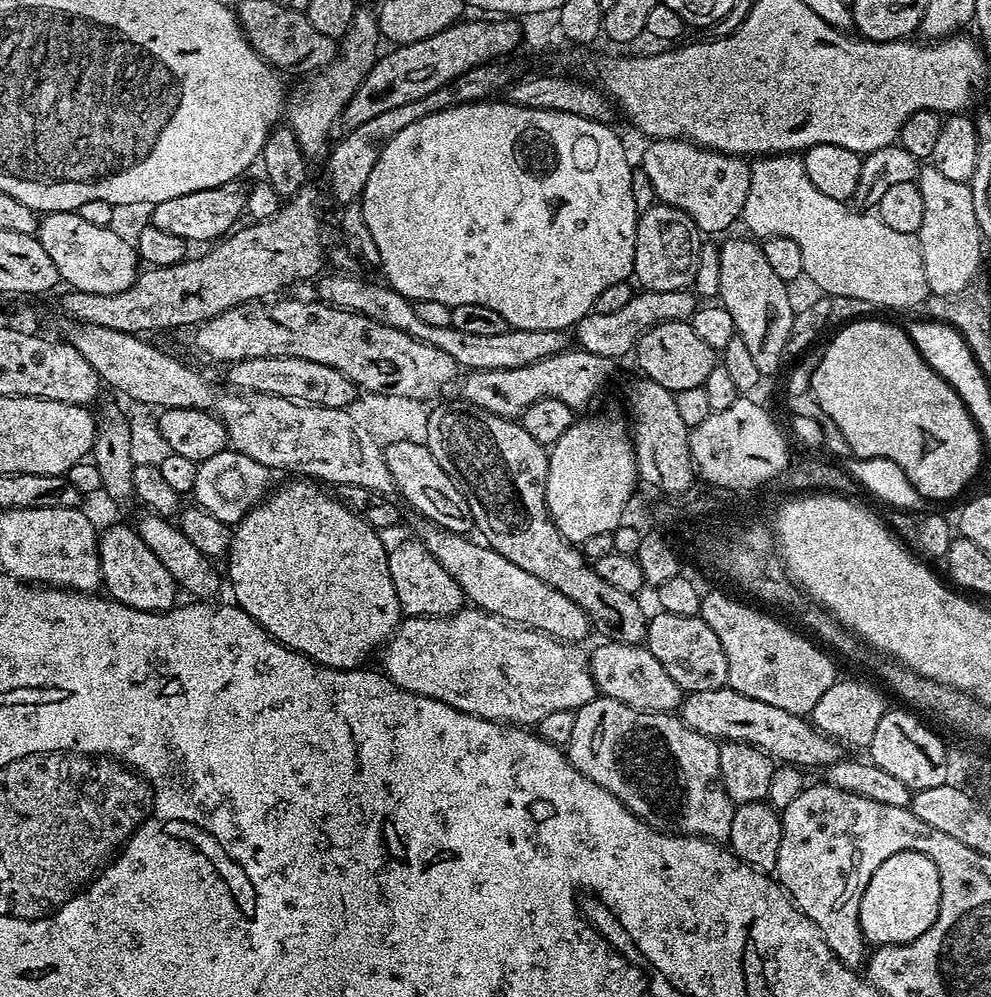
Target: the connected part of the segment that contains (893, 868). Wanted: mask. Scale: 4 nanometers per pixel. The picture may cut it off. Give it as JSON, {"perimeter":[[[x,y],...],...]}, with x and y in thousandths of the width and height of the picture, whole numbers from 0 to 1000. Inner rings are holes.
{"perimeter":[[[907,854],[894,861],[882,875],[867,909],[867,929],[873,944],[882,949],[914,949],[936,935],[950,908],[950,881],[936,858]]]}

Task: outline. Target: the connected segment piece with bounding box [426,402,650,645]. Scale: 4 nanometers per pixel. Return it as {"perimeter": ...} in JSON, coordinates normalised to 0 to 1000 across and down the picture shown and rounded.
{"perimeter":[[[471,403],[463,404],[444,405],[433,412],[431,447],[434,455],[438,455],[442,467],[446,467],[450,475],[454,475],[454,479],[470,499],[479,533],[488,537],[485,538],[487,545],[507,556],[507,560],[515,560],[515,564],[531,572],[531,576],[539,576],[539,580],[551,584],[551,588],[559,588],[559,592],[571,596],[575,604],[579,604],[594,620],[600,625],[602,622],[609,629],[614,642],[622,642],[625,646],[649,647],[654,637],[655,615],[650,615],[649,608],[642,603],[643,599],[639,595],[624,592],[624,588],[616,588],[612,580],[603,580],[600,569],[590,562],[588,553],[569,542],[555,520],[551,508],[554,450],[539,443],[539,439],[531,435],[528,424],[491,413]]]}

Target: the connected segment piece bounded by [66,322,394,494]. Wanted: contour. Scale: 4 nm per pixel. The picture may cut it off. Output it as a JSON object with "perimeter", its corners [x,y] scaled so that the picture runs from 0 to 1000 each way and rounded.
{"perimeter":[[[78,323],[72,328],[68,344],[74,345],[79,355],[95,367],[108,388],[110,385],[118,389],[141,405],[154,405],[157,411],[199,409],[220,418],[230,432],[231,446],[271,471],[284,469],[295,473],[291,475],[318,479],[331,487],[356,485],[388,495],[397,492],[384,443],[361,427],[351,409],[326,409],[300,405],[276,395],[239,393],[225,384],[209,381],[180,358],[148,345],[148,340],[140,336]]]}

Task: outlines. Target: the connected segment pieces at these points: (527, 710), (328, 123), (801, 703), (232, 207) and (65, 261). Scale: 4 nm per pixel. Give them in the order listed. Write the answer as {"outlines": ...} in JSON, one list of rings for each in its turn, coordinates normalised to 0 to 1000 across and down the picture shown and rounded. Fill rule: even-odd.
{"outlines":[[[[469,608],[456,618],[414,618],[405,621],[403,628],[400,629],[399,638],[392,643],[385,657],[387,657],[387,667],[385,667],[387,677],[399,684],[403,690],[421,694],[430,700],[445,702],[470,716],[478,716],[491,722],[499,722],[503,726],[541,728],[544,727],[547,720],[551,720],[551,716],[559,716],[563,712],[580,714],[581,711],[591,708],[591,704],[601,701],[603,697],[601,685],[593,667],[594,655],[592,653],[588,654],[585,648],[580,645],[561,642],[560,639],[553,638],[550,634],[543,634],[539,630],[515,626],[512,622],[507,622],[504,618],[496,618],[479,608]]],[[[367,6],[360,7],[353,30],[342,41],[341,55],[336,64],[314,73],[310,77],[311,88],[297,93],[296,96],[294,93],[289,104],[289,120],[301,138],[308,157],[330,157],[333,141],[336,139],[335,128],[337,132],[343,123],[345,110],[353,102],[353,98],[357,98],[365,78],[369,78],[371,71],[379,65],[381,53],[384,51],[383,44],[385,45],[385,37],[379,12]]],[[[711,593],[704,617],[725,636],[725,644],[729,644],[735,669],[734,689],[753,696],[753,700],[765,700],[765,704],[785,708],[785,712],[797,712],[797,716],[814,719],[821,708],[825,708],[825,700],[846,681],[839,660],[822,641],[806,638],[789,623],[731,594]]],[[[242,183],[216,187],[212,191],[196,191],[192,195],[183,195],[180,199],[168,199],[168,203],[152,206],[151,224],[159,231],[169,231],[180,235],[180,239],[197,243],[210,241],[218,243],[231,236],[243,224],[242,216],[247,216],[246,204],[250,198],[250,189]]],[[[80,212],[49,213],[39,222],[38,239],[70,290],[87,295],[119,295],[137,282],[139,258],[136,248],[115,230],[87,223]]]]}

